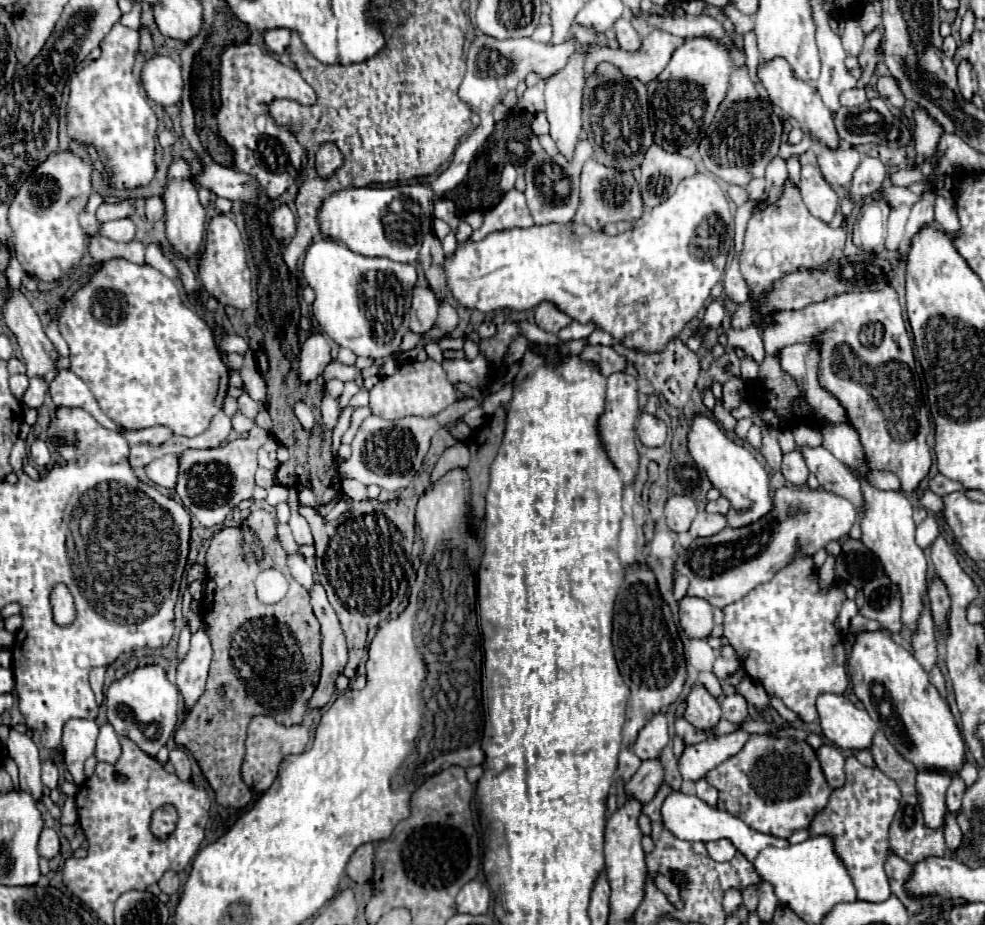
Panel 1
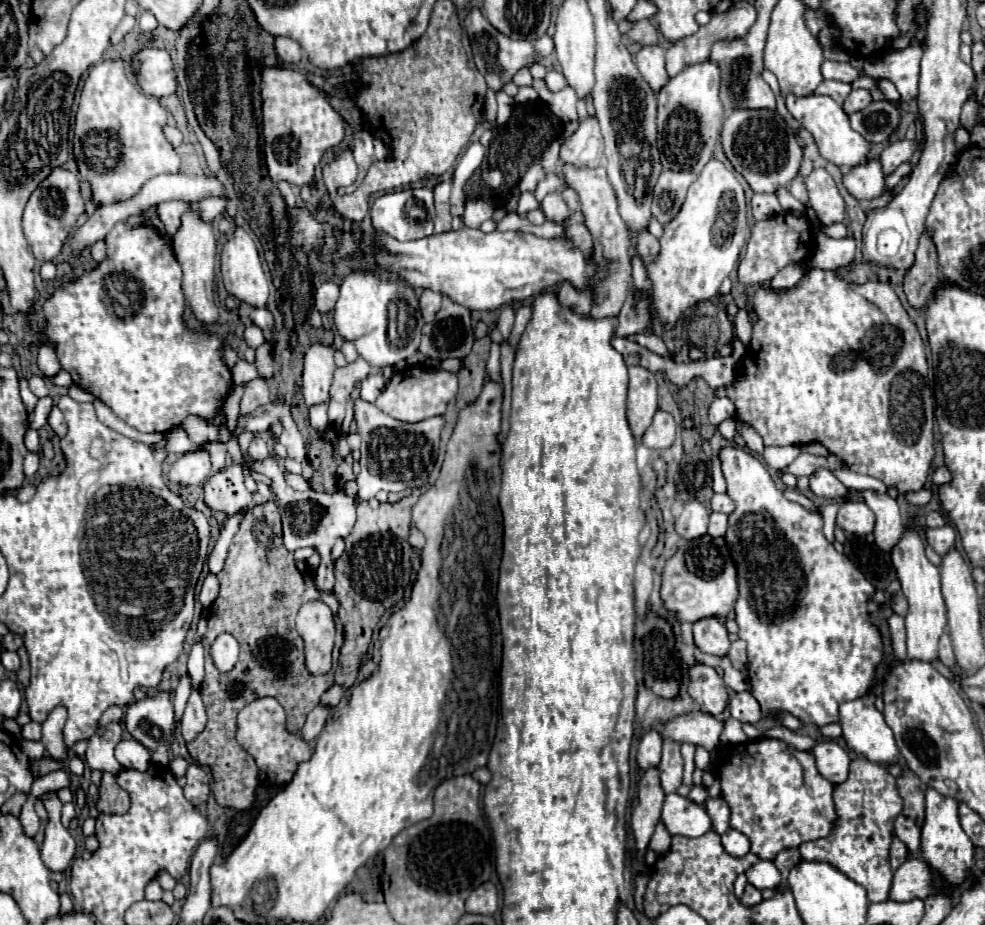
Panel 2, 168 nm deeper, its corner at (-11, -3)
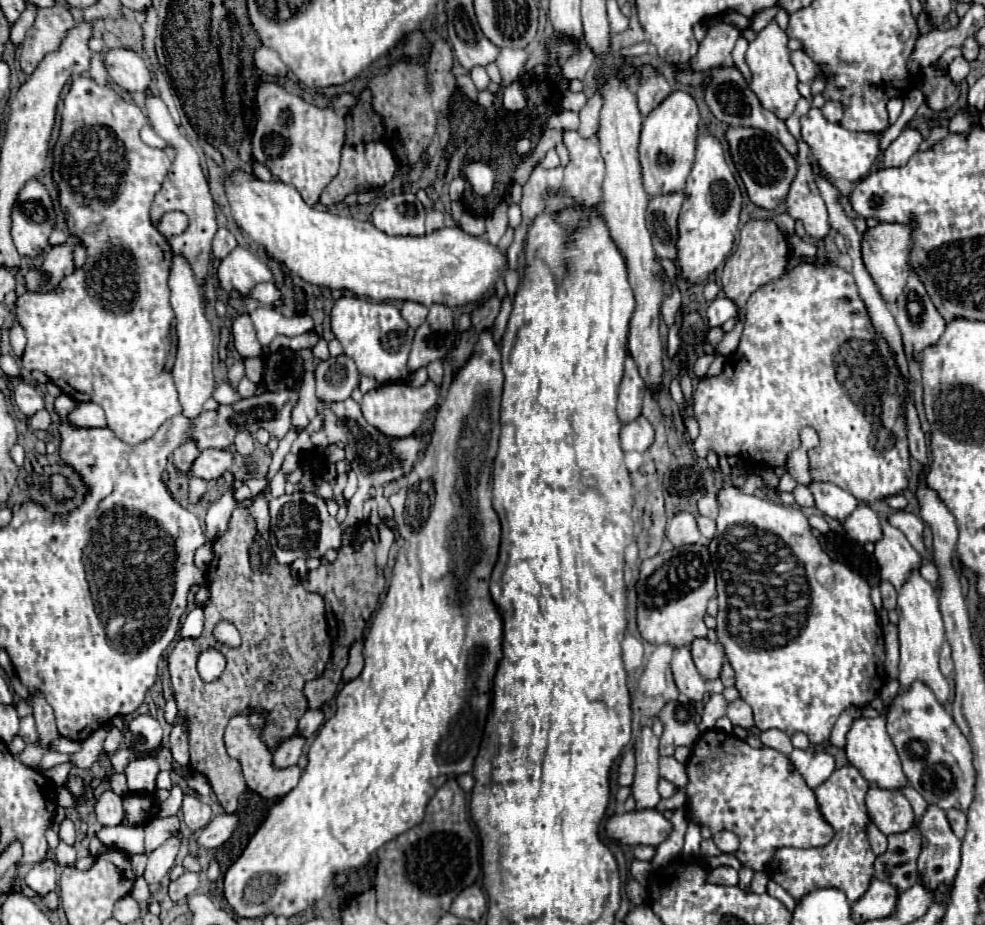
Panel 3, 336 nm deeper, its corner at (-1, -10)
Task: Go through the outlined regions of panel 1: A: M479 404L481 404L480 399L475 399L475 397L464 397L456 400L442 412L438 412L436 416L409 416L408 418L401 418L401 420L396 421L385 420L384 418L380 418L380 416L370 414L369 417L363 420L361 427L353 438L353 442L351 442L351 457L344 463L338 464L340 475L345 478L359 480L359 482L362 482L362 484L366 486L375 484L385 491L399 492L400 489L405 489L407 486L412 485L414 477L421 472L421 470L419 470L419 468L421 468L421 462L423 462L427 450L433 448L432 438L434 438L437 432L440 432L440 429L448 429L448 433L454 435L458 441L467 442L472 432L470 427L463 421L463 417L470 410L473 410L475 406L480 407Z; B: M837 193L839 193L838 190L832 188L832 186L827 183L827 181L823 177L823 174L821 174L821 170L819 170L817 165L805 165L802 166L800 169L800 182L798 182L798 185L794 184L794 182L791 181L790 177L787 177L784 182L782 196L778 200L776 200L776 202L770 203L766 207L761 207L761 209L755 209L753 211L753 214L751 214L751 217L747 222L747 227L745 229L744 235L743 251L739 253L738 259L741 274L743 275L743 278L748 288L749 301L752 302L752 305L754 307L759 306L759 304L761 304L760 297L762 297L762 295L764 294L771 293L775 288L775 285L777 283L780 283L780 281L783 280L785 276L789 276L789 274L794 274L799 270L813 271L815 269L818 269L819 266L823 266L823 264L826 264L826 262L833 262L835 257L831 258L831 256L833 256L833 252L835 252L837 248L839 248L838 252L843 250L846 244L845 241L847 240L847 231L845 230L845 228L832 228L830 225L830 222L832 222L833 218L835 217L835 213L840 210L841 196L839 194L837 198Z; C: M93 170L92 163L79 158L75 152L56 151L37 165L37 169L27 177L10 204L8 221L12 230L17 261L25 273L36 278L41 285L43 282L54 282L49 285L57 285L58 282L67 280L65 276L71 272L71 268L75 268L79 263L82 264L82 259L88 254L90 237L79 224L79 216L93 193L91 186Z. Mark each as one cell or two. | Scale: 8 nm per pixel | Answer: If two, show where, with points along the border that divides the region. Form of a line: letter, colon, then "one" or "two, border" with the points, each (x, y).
A: one
B: two, border (798, 185), (799, 194), (807, 209), (817, 218), (829, 223)
C: one

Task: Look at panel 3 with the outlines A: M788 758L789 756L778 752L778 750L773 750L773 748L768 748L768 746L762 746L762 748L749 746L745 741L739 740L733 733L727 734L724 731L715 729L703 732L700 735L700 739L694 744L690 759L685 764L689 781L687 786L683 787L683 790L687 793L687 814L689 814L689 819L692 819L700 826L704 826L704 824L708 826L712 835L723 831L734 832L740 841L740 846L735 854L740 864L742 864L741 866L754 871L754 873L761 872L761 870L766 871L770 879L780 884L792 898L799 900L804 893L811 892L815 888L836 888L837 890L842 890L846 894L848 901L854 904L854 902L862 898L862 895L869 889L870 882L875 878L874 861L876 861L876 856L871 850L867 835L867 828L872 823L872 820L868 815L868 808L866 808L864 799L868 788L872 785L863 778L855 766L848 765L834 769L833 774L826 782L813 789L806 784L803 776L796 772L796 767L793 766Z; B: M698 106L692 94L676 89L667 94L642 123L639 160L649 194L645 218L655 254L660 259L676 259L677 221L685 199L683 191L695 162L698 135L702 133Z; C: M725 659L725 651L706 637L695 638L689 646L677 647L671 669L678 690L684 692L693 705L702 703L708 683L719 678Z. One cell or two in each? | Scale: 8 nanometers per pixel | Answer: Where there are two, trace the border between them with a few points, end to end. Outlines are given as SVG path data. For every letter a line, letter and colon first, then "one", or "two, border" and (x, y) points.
A: two, border (814, 789), (821, 815), (834, 830), (833, 836), (821, 846), (782, 847), (765, 870)
B: two, border (682, 192), (673, 191), (649, 197)
C: two, border (688, 646), (693, 664), (708, 682)

